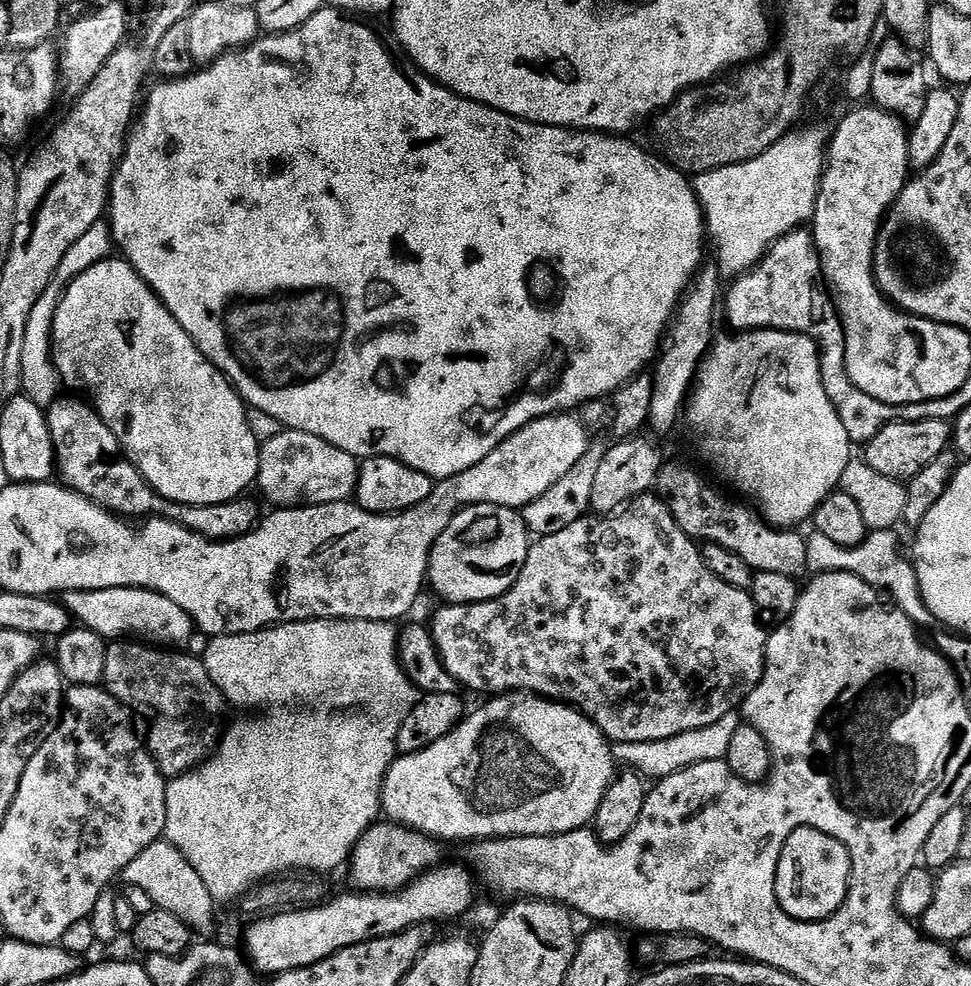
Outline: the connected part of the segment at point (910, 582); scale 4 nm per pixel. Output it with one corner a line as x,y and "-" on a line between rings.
891,530
871,531
857,547
842,547
834,544
830,538
818,531
813,531
807,537
807,564
811,573
842,572
852,573
862,578
871,588
886,593
901,612
916,623
923,631
935,631
939,627
939,620
925,604
924,595
918,582
915,565
902,555
900,542
896,532

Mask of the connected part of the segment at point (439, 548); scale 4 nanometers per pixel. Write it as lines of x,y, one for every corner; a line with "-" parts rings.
475,504
461,508
433,551
427,583
444,599
441,601
448,604
480,604
484,600
496,600
515,586
524,569
529,547
530,533
524,524
523,515
517,509
493,504

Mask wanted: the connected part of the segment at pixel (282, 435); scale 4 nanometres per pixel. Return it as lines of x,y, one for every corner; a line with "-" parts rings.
282,430
274,438
263,441
260,449
261,488
276,506
309,504
343,504
351,501
360,482
361,461
338,450
330,442
314,434

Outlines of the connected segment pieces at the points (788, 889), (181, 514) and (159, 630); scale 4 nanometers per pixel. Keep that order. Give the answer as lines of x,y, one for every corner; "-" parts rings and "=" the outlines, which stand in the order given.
800,827
783,847
775,892
782,910
796,921
822,921
840,911
852,880
852,855
840,837
=
61,398
47,409
48,425
56,447
58,476
72,491
102,505
121,518
163,518
175,520
191,532
202,534
208,540
235,540
255,529
262,511
249,498
232,500
229,504
198,506
173,504
164,499
146,482
141,472
128,461
122,446
91,403
80,398
=
111,588
110,590
82,590
65,592
62,603
77,625
97,632
109,642
120,642
127,638
132,642
143,642
148,646
163,646
168,650
183,649
183,644
192,640
194,625
190,614
170,602
162,594
148,588

